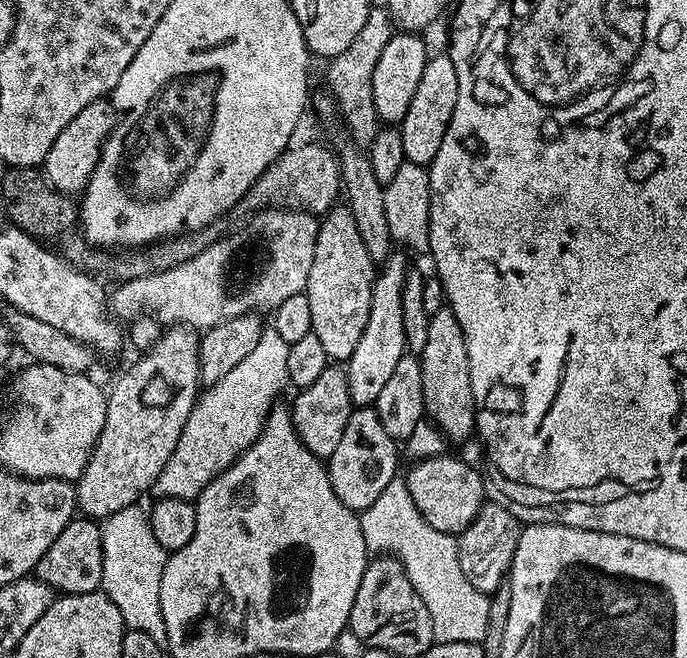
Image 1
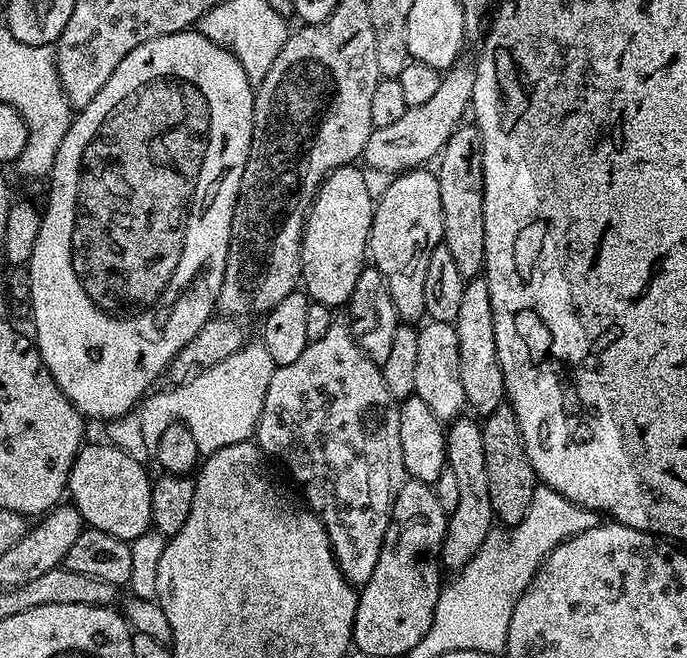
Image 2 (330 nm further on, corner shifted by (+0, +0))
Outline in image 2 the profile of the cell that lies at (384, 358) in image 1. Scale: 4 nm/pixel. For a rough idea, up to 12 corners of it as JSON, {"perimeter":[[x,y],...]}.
{"perimeter":[[435,171],[393,175],[372,209],[368,256],[396,315],[424,316],[444,238]]}

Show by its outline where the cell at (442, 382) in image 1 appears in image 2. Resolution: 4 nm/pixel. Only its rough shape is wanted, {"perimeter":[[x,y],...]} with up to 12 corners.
{"perimeter":[[461,126],[435,169],[443,244],[467,282],[486,254],[480,130]]}

